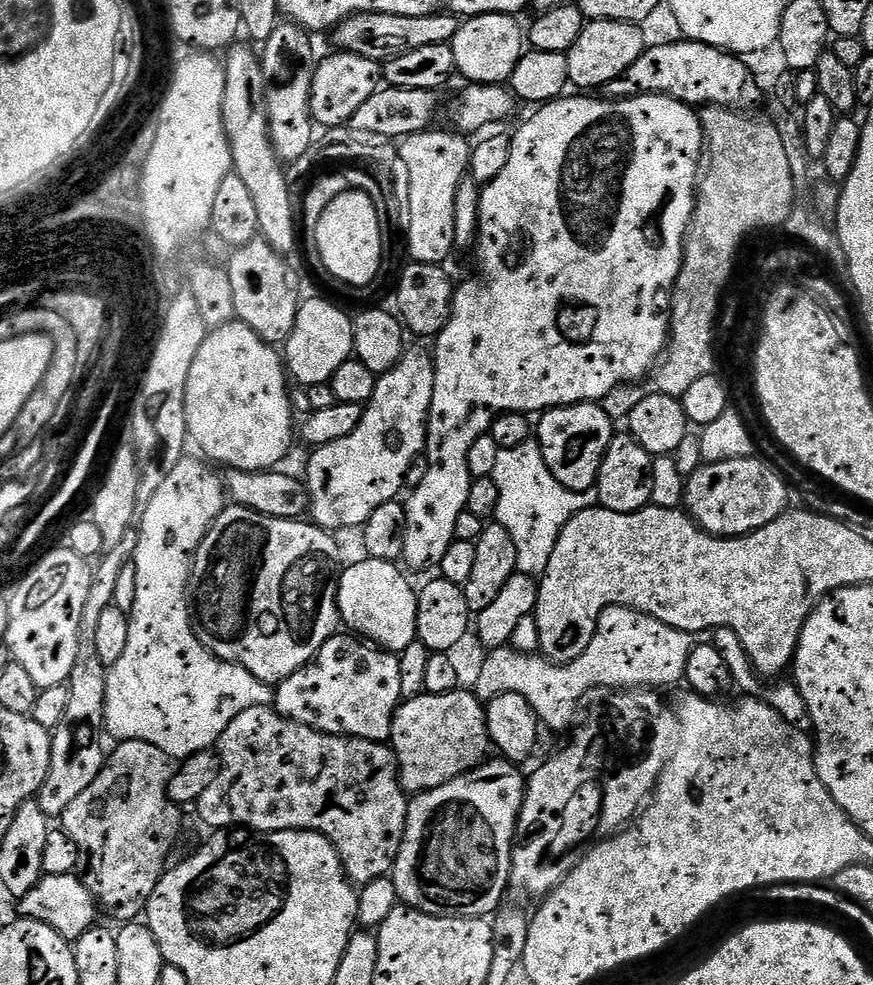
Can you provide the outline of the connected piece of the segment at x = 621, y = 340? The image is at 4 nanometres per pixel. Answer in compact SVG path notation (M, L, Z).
M646 92L643 96L628 96L625 100L601 98L596 94L576 95L580 96L568 94L559 100L550 100L533 111L536 113L512 136L510 162L506 162L498 178L483 185L480 193L480 231L476 233L474 245L480 273L473 280L466 281L461 288L459 285L455 289L452 297L453 311L448 315L446 326L434 340L434 398L428 411L426 445L429 469L422 484L411 489L412 497L404 504L406 526L402 560L412 568L439 565L442 554L450 550L456 539L458 514L465 512L468 507L473 482L470 466L466 466L466 454L477 438L491 429L497 416L504 412L540 414L549 408L565 408L567 404L603 401L610 390L622 384L643 381L666 351L670 335L672 289L676 287L676 279L684 261L684 239L688 236L692 211L696 208L698 169L706 148L704 127L700 125L697 109L693 105L662 94Z

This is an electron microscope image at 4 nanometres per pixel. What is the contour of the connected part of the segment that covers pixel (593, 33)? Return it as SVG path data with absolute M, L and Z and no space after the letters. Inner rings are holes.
M594 20L585 23L578 42L566 53L568 58L568 78L580 90L600 90L618 74L625 72L644 53L645 29L638 24L627 24L621 20Z

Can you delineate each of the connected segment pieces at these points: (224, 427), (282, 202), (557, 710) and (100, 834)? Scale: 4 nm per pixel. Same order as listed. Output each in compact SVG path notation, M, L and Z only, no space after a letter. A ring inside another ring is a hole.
M233 322L211 329L186 382L186 426L191 443L196 443L209 461L226 464L229 469L275 469L287 454L292 436L294 440L294 409L288 384L281 353L258 338L250 326Z
M236 46L227 53L228 60L224 64L226 74L226 94L222 102L222 114L224 115L224 129L228 135L228 145L232 151L232 167L235 175L246 182L251 196L254 197L254 206L258 210L259 235L271 246L274 251L281 254L289 254L296 248L296 224L298 228L298 212L292 209L292 196L288 193L288 180L284 177L282 161L275 152L275 146L271 140L271 130L268 129L268 114L266 97L266 81L261 57L256 56L248 48Z
M613 606L606 608L604 613L596 619L596 633L587 644L586 650L578 659L566 664L555 664L551 660L536 654L529 655L505 646L493 649L482 666L478 678L477 689L484 696L500 695L502 693L516 693L530 702L537 717L542 719L543 725L554 730L562 730L569 726L578 702L584 694L594 688L608 688L607 690L640 690L645 686L660 686L656 684L676 684L684 680L686 662L694 643L691 632L683 632L677 628L666 626L666 622L658 622L658 618L650 618L632 608Z
M121 740L115 747L113 752L111 749L107 753L104 769L98 778L94 778L94 782L90 782L90 786L86 786L70 806L66 806L62 831L71 838L74 846L78 846L78 875L97 905L119 922L132 922L145 915L154 886L158 886L165 874L168 855L180 836L181 809L168 797L168 783L174 771L171 756L162 754L162 750L150 746L150 742Z

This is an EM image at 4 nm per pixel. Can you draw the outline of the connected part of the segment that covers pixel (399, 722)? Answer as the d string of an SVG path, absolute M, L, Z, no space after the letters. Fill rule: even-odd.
M457 690L437 696L421 694L405 699L396 709L390 747L396 753L400 785L405 793L429 792L485 763L487 752L490 752L485 705L481 697L472 692Z

